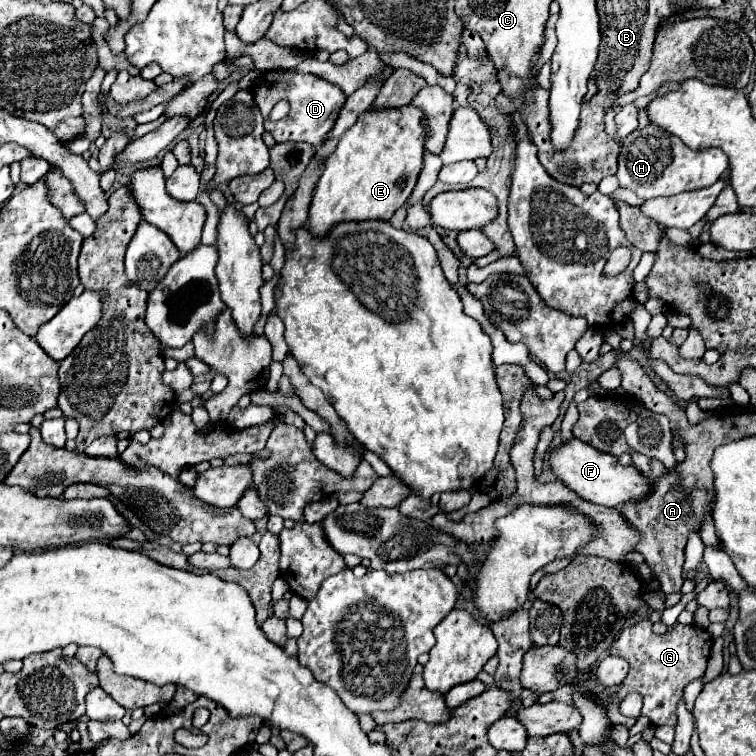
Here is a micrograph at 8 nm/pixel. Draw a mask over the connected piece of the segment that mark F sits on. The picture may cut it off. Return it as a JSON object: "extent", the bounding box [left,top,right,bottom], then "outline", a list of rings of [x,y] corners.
{"extent":[550,439,652,507],"outline":[[[572,439],[564,445],[560,445],[550,455],[550,465],[554,475],[566,483],[574,493],[578,493],[582,499],[592,501],[602,507],[622,507],[624,503],[634,503],[646,497],[646,493],[652,493],[652,481],[646,479],[634,465],[620,465],[614,455],[602,453],[592,449],[592,445],[586,445],[584,441]]]}

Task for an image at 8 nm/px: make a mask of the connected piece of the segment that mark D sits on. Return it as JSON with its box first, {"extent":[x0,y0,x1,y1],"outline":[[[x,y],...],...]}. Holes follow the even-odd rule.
{"extent":[252,71,346,147],"outline":[[[268,71],[264,75],[260,75],[254,81],[252,87],[254,93],[254,101],[262,111],[264,117],[264,127],[266,131],[272,133],[272,137],[278,143],[284,141],[304,141],[310,143],[314,147],[324,145],[328,131],[332,131],[332,123],[336,123],[336,115],[340,115],[340,109],[344,107],[346,95],[340,91],[340,87],[326,83],[324,79],[318,79],[316,75],[298,75],[298,73],[290,73],[290,71]],[[286,99],[290,103],[290,113],[288,117],[276,121],[270,121],[270,111],[276,105],[276,101]]]}

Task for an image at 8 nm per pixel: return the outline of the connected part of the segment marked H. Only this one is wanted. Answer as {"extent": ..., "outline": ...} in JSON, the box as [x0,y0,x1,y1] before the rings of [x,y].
{"extent":[618,125,728,199],"outline":[[[648,125],[632,131],[622,139],[618,157],[618,181],[620,187],[634,191],[642,199],[670,197],[682,191],[694,191],[710,187],[728,169],[728,157],[720,149],[692,151],[682,143],[680,137],[666,133],[662,127]]]}

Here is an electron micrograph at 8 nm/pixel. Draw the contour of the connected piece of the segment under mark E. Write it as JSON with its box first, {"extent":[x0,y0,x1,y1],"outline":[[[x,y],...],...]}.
{"extent":[308,105,426,235],"outline":[[[406,105],[400,109],[368,109],[360,119],[344,131],[332,155],[328,155],[324,163],[324,173],[314,189],[314,199],[310,205],[308,225],[314,235],[326,235],[332,225],[340,221],[368,221],[368,219],[382,219],[390,221],[394,211],[402,207],[422,171],[422,157],[426,153],[426,127],[424,127],[424,111],[418,107]]]}

